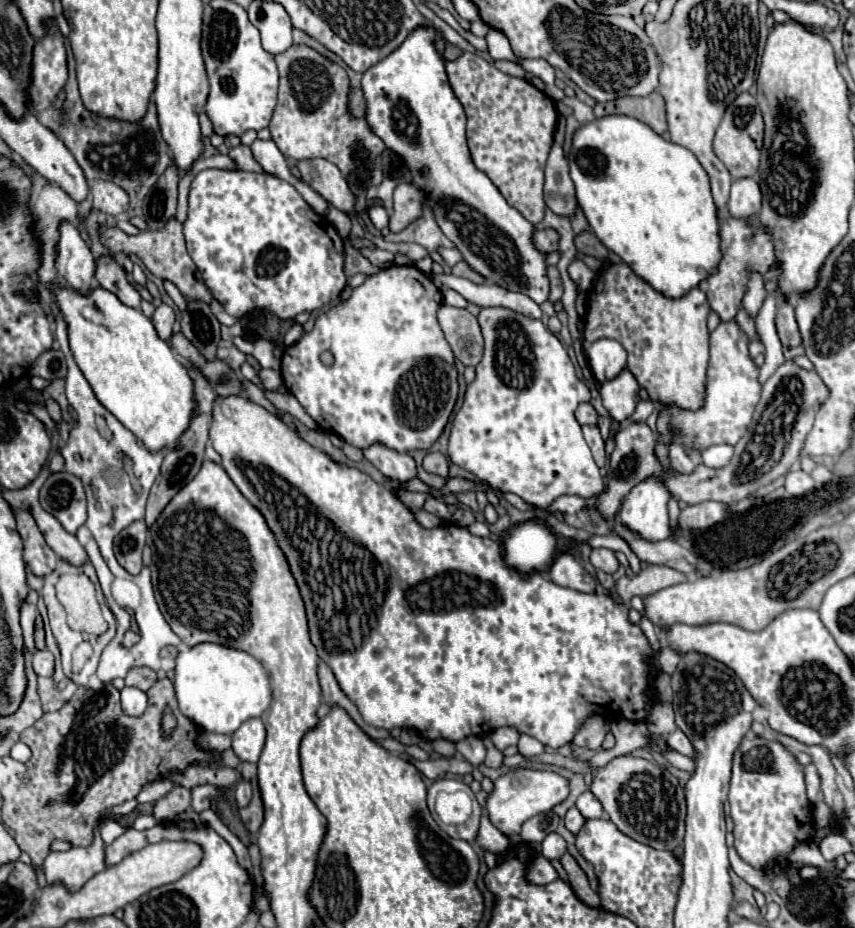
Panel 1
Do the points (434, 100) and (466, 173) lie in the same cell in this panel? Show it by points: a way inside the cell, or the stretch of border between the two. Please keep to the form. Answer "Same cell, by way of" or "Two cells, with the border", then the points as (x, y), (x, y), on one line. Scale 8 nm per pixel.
Same cell, by way of (452, 156)

